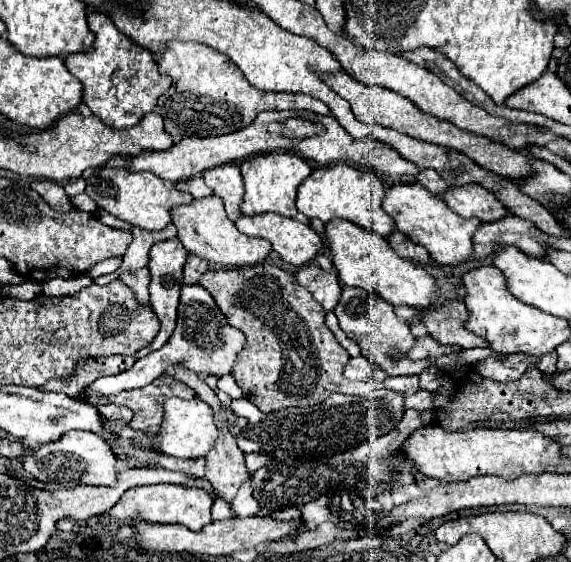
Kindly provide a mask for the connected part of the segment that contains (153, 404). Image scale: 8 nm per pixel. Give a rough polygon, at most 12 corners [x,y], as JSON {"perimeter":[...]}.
{"perimeter":[[170,375],[90,405],[118,403],[134,411],[134,429],[156,433],[164,401],[188,397],[192,389]]}

